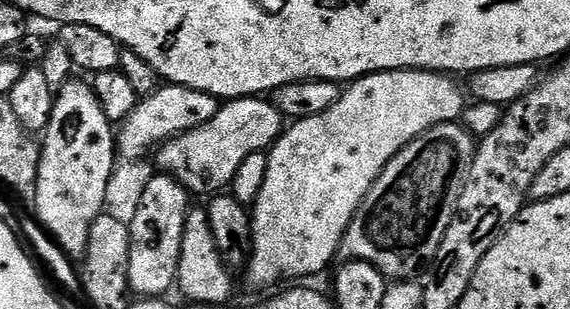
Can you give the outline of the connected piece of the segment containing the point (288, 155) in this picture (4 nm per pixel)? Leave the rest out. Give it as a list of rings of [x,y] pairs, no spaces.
[[[410,68],[375,72],[351,81],[330,110],[322,110],[322,114],[314,114],[314,118],[289,123],[268,152],[266,182],[262,182],[262,190],[250,208],[252,258],[246,275],[256,284],[276,284],[283,276],[292,282],[295,276],[318,275],[332,259],[337,259],[340,243],[348,233],[354,214],[384,167],[426,130],[461,119],[466,92],[452,80],[455,79],[443,72]]]

